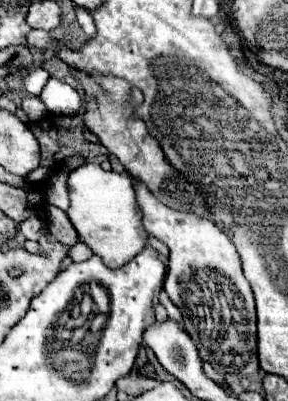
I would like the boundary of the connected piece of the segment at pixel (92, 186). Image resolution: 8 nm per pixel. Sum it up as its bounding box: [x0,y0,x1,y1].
[67,163,149,267]

